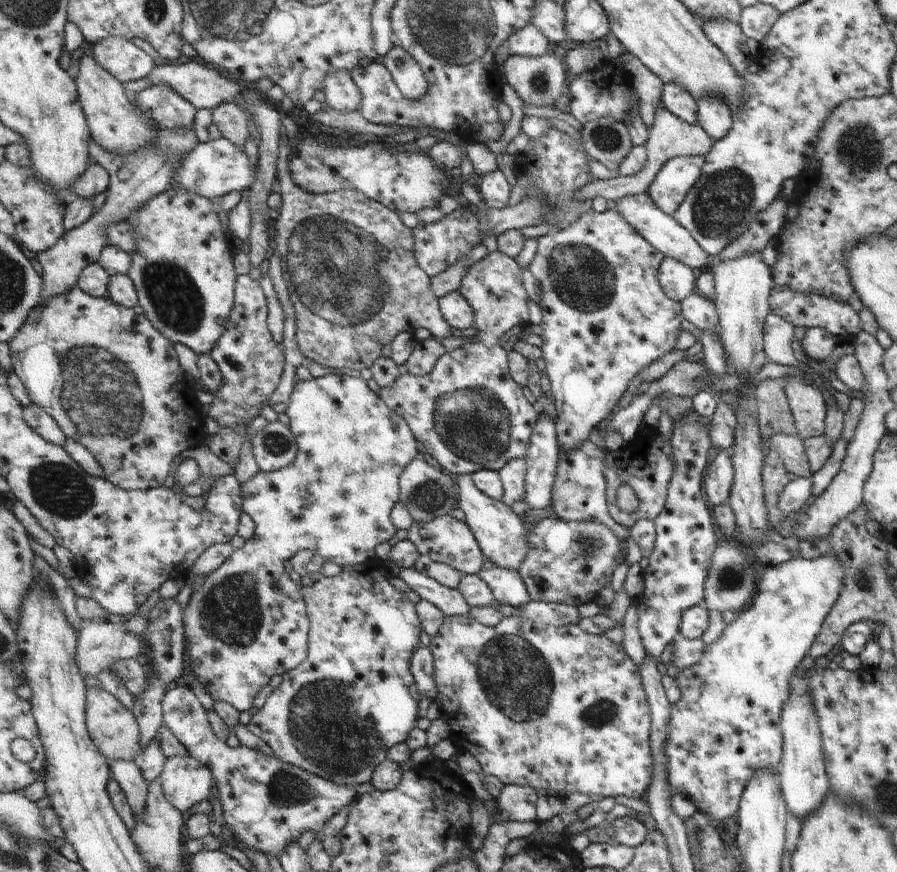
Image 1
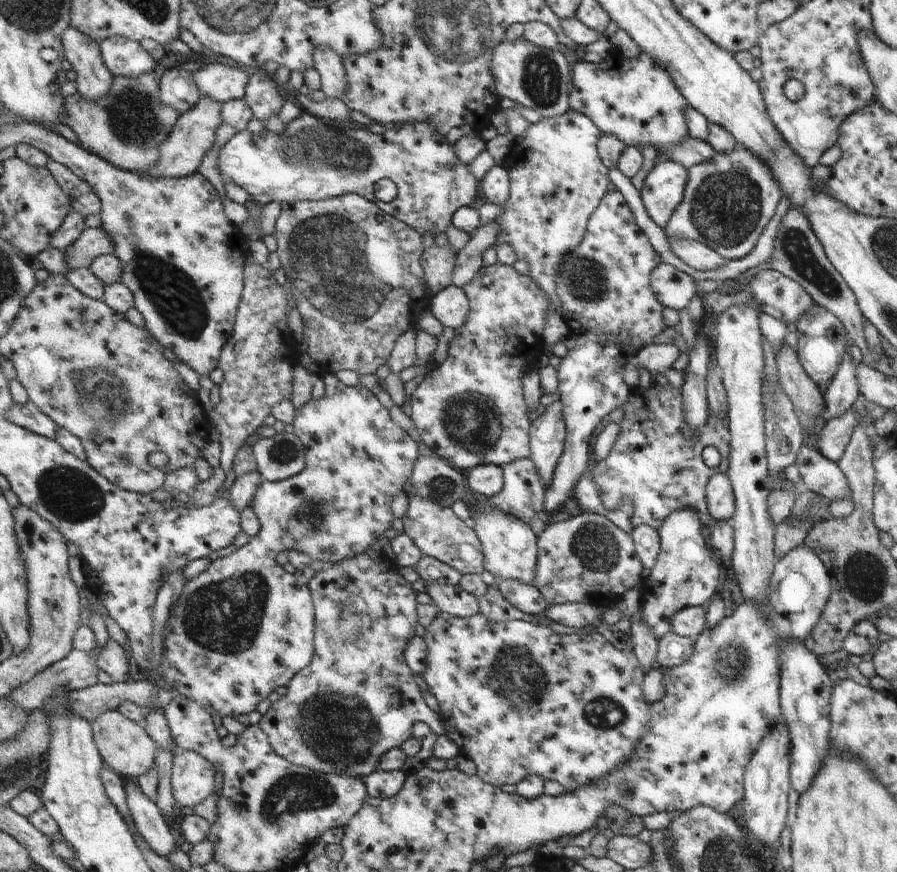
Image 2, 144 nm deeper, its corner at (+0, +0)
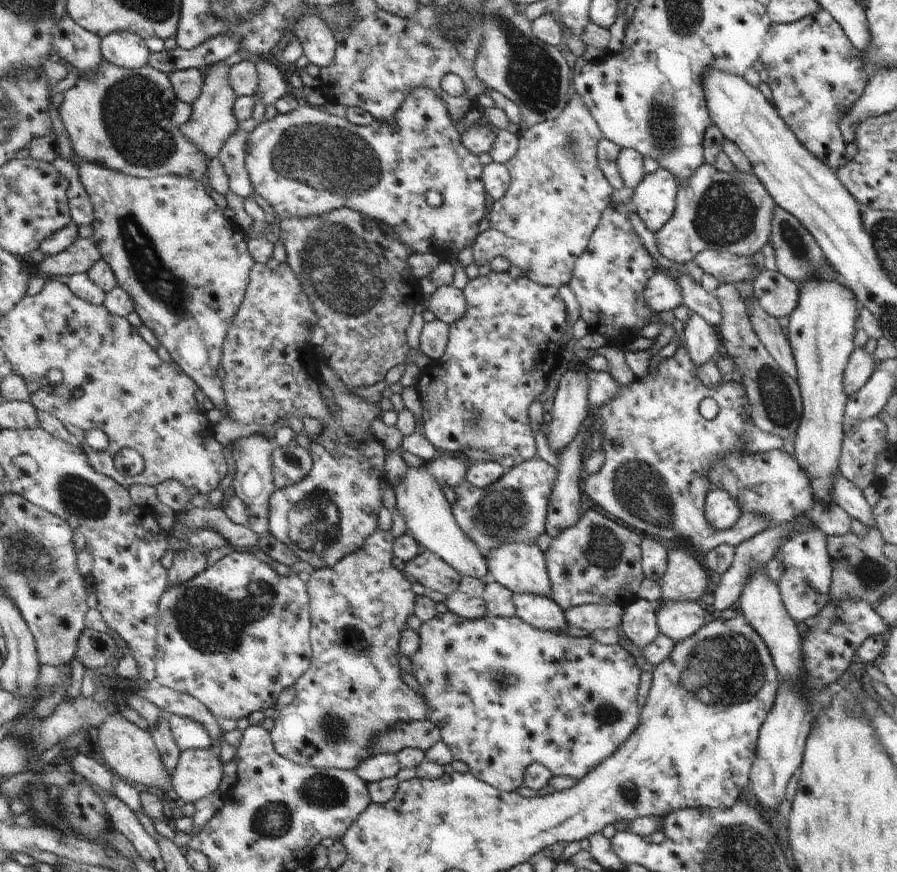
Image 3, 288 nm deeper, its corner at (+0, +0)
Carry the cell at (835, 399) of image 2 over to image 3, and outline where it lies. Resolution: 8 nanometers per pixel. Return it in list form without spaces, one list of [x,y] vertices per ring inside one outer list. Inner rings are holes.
[[[853,350],[851,358],[847,360],[843,374],[841,374],[843,396],[849,398],[851,394],[859,392],[865,386],[865,382],[871,378],[871,374],[873,374],[871,356],[863,354],[863,350]]]

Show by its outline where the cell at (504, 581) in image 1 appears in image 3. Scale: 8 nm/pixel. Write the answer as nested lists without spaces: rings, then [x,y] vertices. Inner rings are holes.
[[[515,592],[513,602],[517,608],[517,618],[525,620],[527,624],[541,628],[541,630],[551,630],[557,634],[569,634],[571,628],[567,626],[567,620],[563,616],[563,608],[547,596],[537,596],[531,592]]]

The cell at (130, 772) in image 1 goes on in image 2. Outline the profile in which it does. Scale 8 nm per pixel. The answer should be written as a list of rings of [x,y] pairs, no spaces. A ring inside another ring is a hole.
[[[125,778],[125,788],[131,816],[137,822],[137,828],[147,840],[149,848],[159,856],[169,856],[171,852],[175,852],[177,842],[171,836],[171,828],[167,826],[157,802],[143,792],[139,780],[135,778]]]

